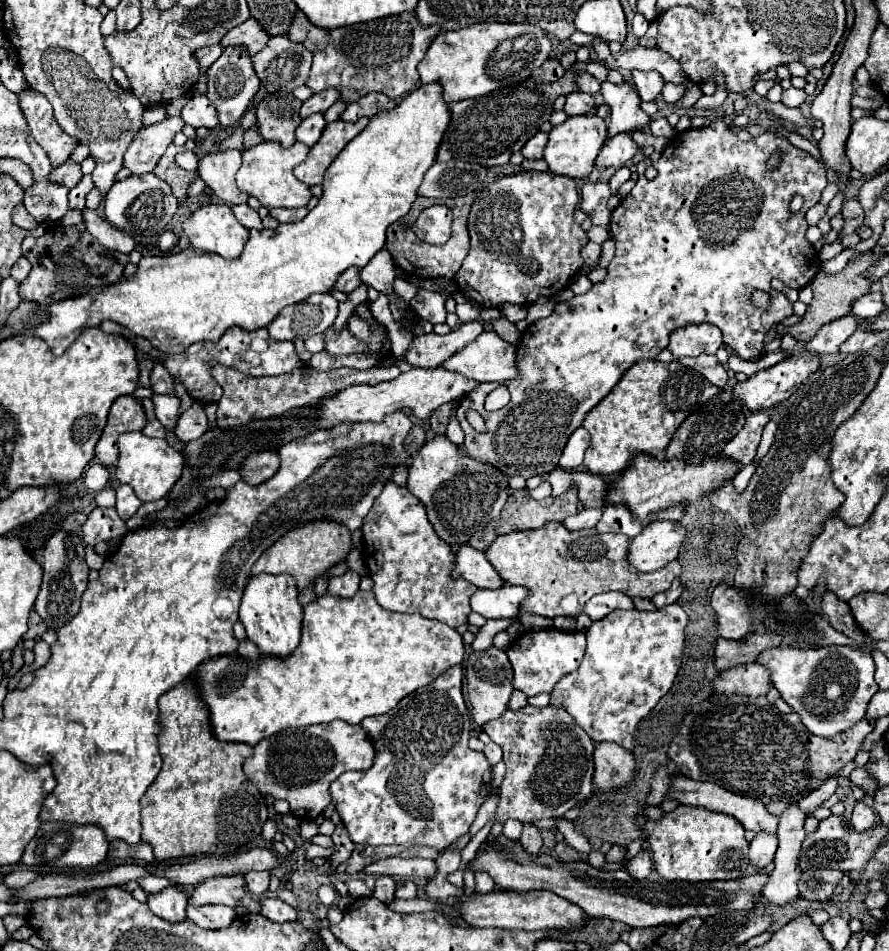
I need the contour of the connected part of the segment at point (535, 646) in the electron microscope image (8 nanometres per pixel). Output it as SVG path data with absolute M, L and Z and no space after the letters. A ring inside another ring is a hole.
M555 628L523 632L507 650L509 662L515 672L513 686L525 692L527 696L551 692L565 674L571 674L573 670L577 670L583 654L585 654L585 634L583 632L563 632Z

